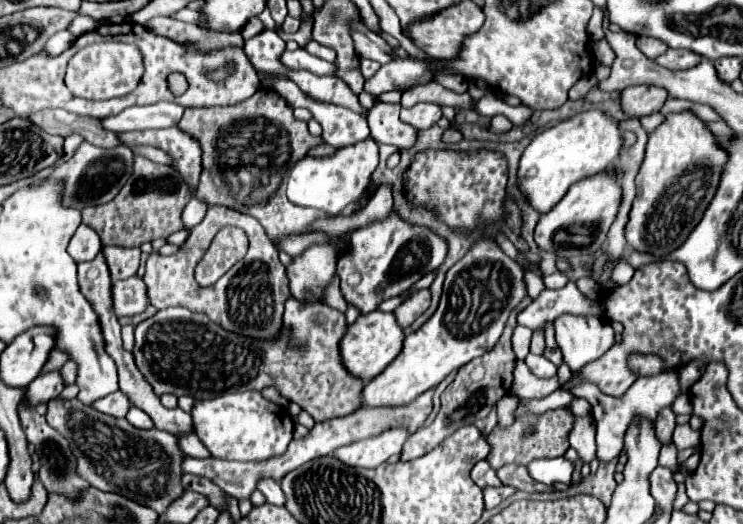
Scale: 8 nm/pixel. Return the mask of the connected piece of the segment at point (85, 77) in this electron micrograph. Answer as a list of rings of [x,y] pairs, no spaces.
[[[102,42],[82,48],[72,56],[66,70],[66,86],[74,96],[86,100],[110,100],[124,94],[130,94],[144,74],[142,56],[138,48],[120,42]]]

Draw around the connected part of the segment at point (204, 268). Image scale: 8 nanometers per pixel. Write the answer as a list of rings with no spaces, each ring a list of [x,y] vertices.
[[[226,226],[216,234],[210,250],[196,266],[196,282],[202,286],[214,284],[224,272],[228,272],[238,260],[246,256],[248,240],[242,229]]]

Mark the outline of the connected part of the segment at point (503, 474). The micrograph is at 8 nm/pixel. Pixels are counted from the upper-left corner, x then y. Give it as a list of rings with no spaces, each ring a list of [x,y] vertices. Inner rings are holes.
[[[508,466],[500,468],[498,470],[498,478],[502,480],[502,484],[508,484],[508,486],[524,490],[524,492],[546,492],[546,490],[552,490],[550,486],[546,486],[542,482],[534,482],[534,478],[530,478],[526,466],[512,466],[512,474],[510,476],[508,476]]]

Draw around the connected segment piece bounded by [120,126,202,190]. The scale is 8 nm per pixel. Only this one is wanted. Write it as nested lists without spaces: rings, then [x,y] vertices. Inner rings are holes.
[[[174,128],[164,130],[142,130],[142,132],[124,132],[120,134],[124,144],[150,144],[154,148],[164,150],[172,158],[172,168],[186,180],[188,188],[194,190],[198,186],[202,174],[202,150],[194,136]]]

